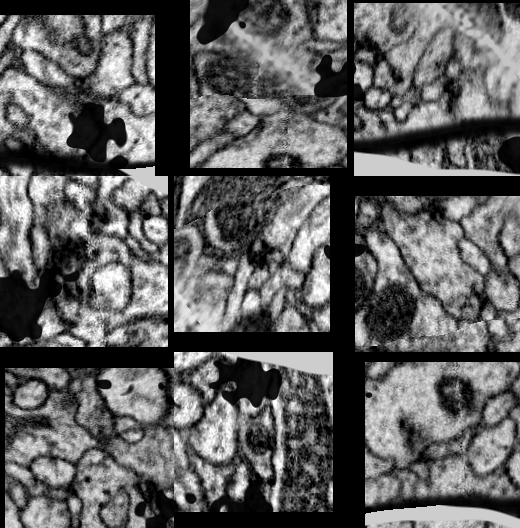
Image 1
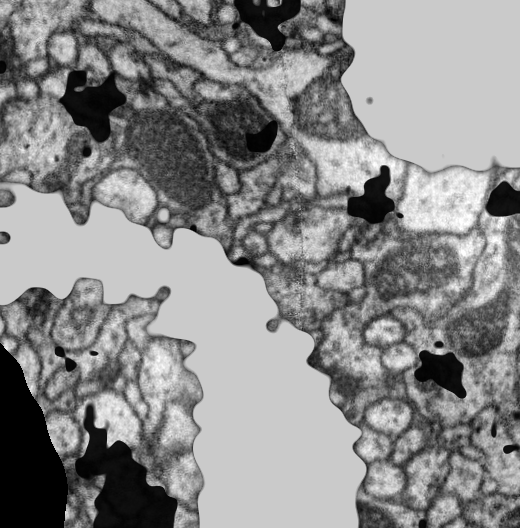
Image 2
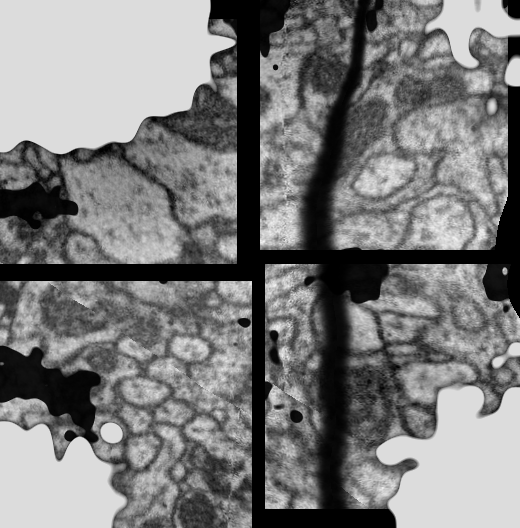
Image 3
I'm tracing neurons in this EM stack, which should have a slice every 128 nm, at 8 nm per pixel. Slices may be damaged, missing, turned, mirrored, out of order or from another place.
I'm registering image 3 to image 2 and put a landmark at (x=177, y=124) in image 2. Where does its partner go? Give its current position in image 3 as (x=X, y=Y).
(x=357, y=102)

